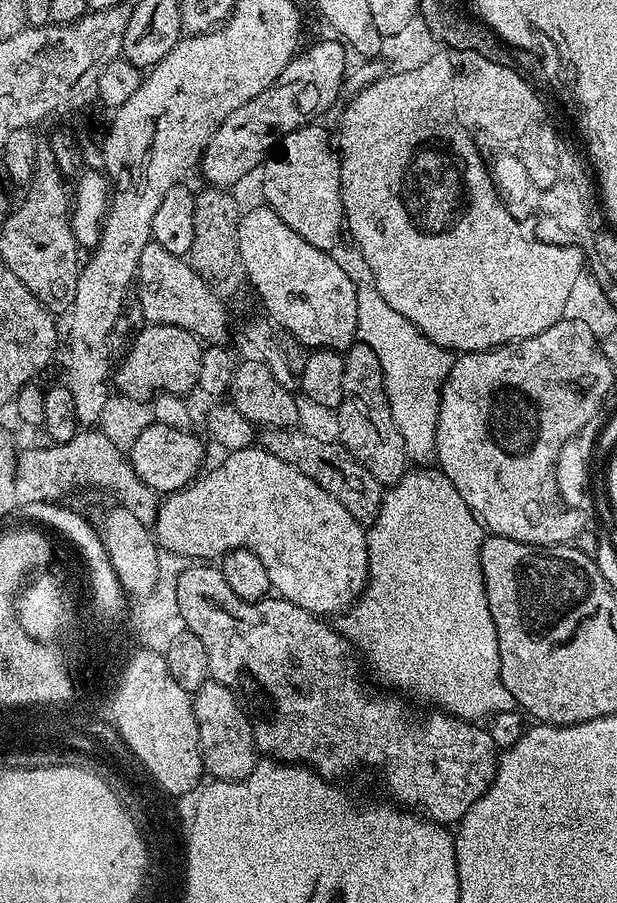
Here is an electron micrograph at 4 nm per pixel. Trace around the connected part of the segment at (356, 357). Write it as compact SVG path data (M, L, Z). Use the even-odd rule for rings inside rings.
M354 342L344 354L344 376L343 376L343 392L344 398L337 409L338 415L338 435L339 441L344 445L349 453L364 468L370 470L370 474L379 481L382 486L391 486L397 483L408 471L410 464L407 456L407 450L404 444L404 438L400 430L396 427L393 420L393 415L390 414L388 396L384 390L384 373L379 371L378 356L374 350L365 349L364 356L369 364L364 365L360 359L362 348L359 343Z

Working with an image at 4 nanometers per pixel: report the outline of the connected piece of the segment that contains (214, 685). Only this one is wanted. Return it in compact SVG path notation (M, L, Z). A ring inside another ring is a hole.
M210 678L193 695L193 708L205 773L213 779L226 781L248 777L258 763L258 749L253 738L252 723L236 695Z

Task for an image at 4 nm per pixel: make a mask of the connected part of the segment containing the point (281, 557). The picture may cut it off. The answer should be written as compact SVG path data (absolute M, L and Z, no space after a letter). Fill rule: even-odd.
M264 448L234 449L224 457L217 468L209 467L185 488L179 488L159 501L154 525L157 545L165 553L189 556L192 562L216 562L228 552L245 548L258 554L259 560L266 566L266 574L270 574L271 591L279 599L294 602L294 606L302 606L302 610L321 618L347 612L368 585L365 525L356 520L354 514L338 502L338 498L326 494L318 482L310 478L304 480L306 474L302 474L302 470L294 470L290 462L274 458L274 454Z

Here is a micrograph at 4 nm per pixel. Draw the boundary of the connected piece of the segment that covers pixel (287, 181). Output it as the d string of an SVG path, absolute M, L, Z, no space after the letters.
M311 122L286 134L275 151L265 159L262 165L263 203L272 208L274 214L278 214L278 218L282 218L282 222L298 234L298 238L306 238L306 242L318 250L331 252L336 244L341 243L346 232L340 158L333 137L331 140L327 130L319 128L318 124Z

